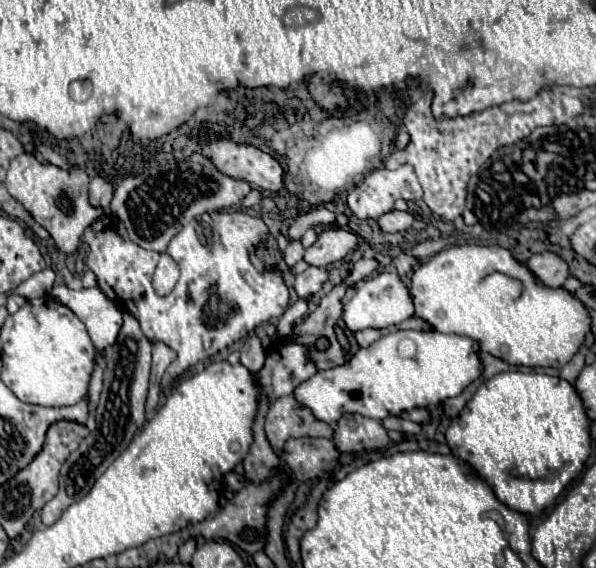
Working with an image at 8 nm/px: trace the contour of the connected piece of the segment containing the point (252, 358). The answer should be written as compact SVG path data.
M250 337L244 341L240 363L246 365L254 373L264 365L264 349L262 349L262 343L258 337Z

